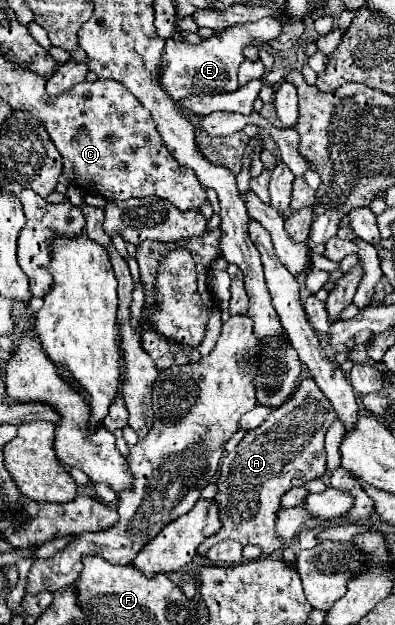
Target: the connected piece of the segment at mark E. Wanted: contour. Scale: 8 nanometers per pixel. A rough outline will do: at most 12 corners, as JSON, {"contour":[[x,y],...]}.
{"contour":[[279,18],[233,26],[203,44],[169,38],[161,84],[173,100],[233,92],[243,48]]}

